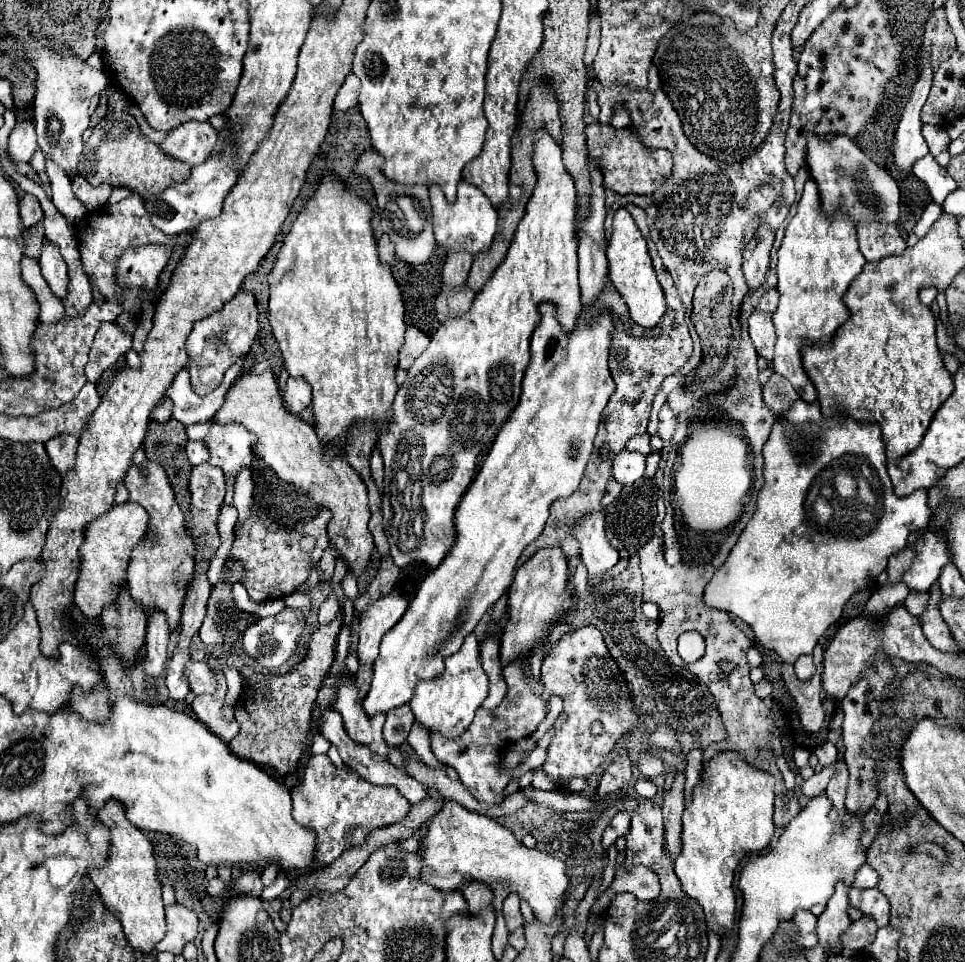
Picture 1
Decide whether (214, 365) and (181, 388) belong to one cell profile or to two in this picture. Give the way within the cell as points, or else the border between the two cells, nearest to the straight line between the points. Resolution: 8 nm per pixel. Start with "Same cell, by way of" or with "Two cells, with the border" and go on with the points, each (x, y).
Two cells, with the border (187, 367), (194, 391), (203, 397), (214, 392), (221, 385), (227, 370), (239, 358), (244, 357)

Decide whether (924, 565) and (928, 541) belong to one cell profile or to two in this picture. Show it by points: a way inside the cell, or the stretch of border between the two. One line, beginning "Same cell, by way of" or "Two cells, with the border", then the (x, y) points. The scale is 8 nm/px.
Same cell, by way of (927, 554)

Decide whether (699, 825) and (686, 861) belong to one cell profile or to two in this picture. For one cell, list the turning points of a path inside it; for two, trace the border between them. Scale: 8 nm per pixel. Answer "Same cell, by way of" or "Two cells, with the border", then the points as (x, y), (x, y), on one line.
Same cell, by way of (689, 841)

